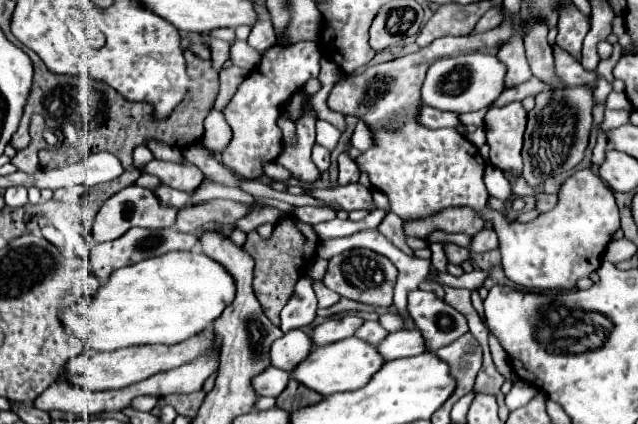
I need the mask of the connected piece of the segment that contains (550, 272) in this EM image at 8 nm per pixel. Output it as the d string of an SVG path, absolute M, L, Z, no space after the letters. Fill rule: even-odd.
M591 169L573 173L559 189L555 209L541 213L529 223L507 223L495 217L493 209L483 209L485 219L493 219L499 235L501 267L505 277L519 287L539 291L575 289L581 277L589 277L599 269L603 251L619 231L619 209L613 191Z

